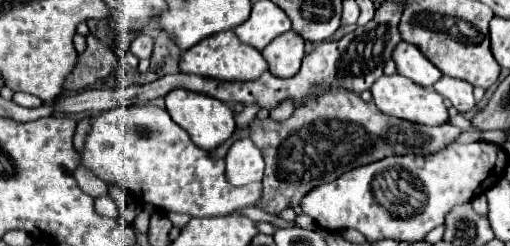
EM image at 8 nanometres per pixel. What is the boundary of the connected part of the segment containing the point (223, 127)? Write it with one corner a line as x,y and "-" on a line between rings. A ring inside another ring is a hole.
174,89
164,99
166,99
166,111
170,113
172,121
176,125
180,125
190,135
192,143
196,143
200,149
212,151
232,137
232,133
234,133
234,113
224,101
202,95
202,93
192,93
192,91
186,91
186,89

